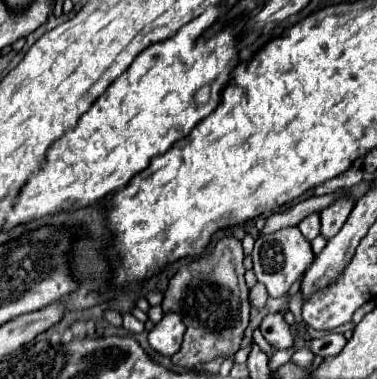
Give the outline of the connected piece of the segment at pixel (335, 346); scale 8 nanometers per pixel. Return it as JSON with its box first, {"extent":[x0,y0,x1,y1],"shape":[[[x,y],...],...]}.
{"extent":[295,333,347,357],"shape":[[[327,333],[323,335],[321,339],[313,339],[309,343],[301,341],[297,335],[295,335],[295,341],[299,343],[299,347],[309,347],[315,355],[319,357],[331,357],[331,355],[339,355],[347,343],[347,339],[341,335],[341,333]]]}

